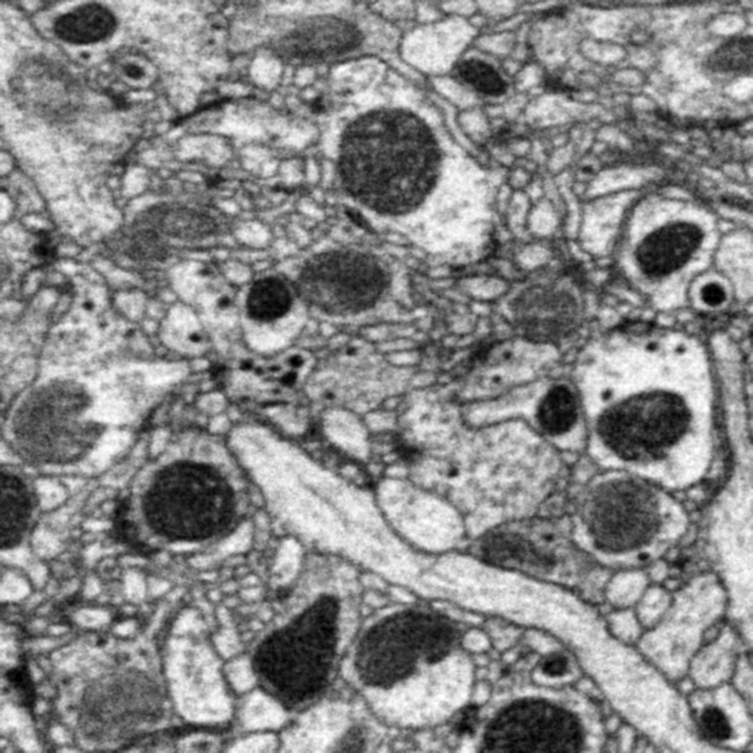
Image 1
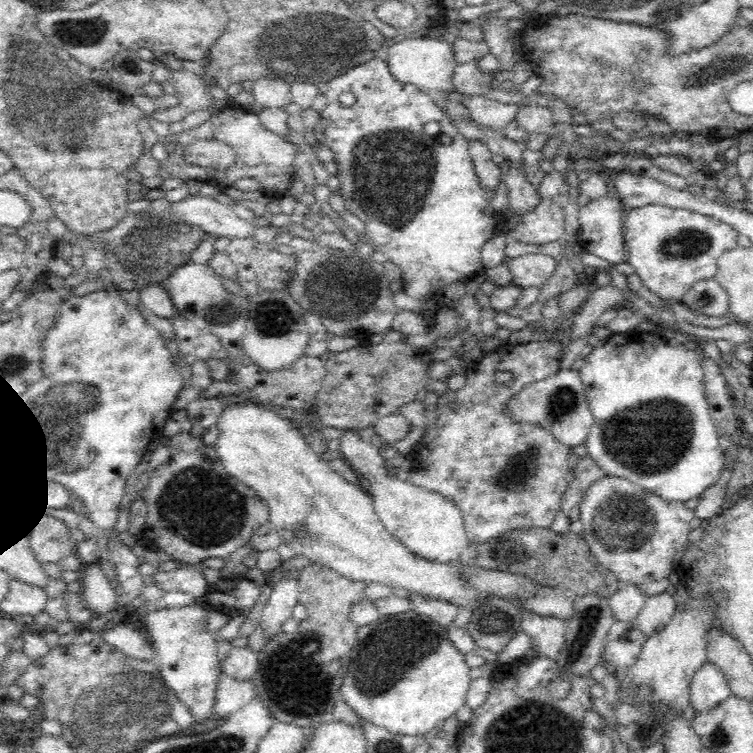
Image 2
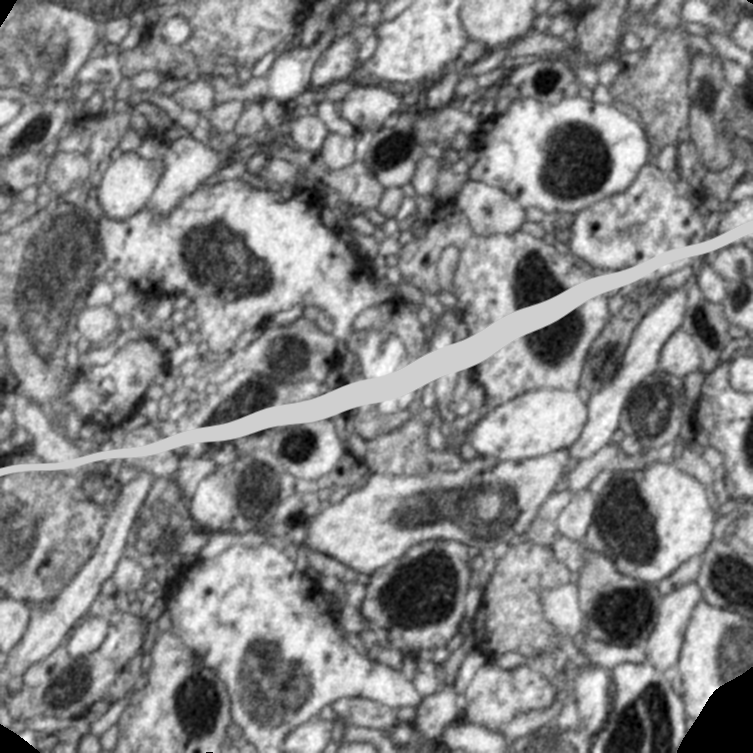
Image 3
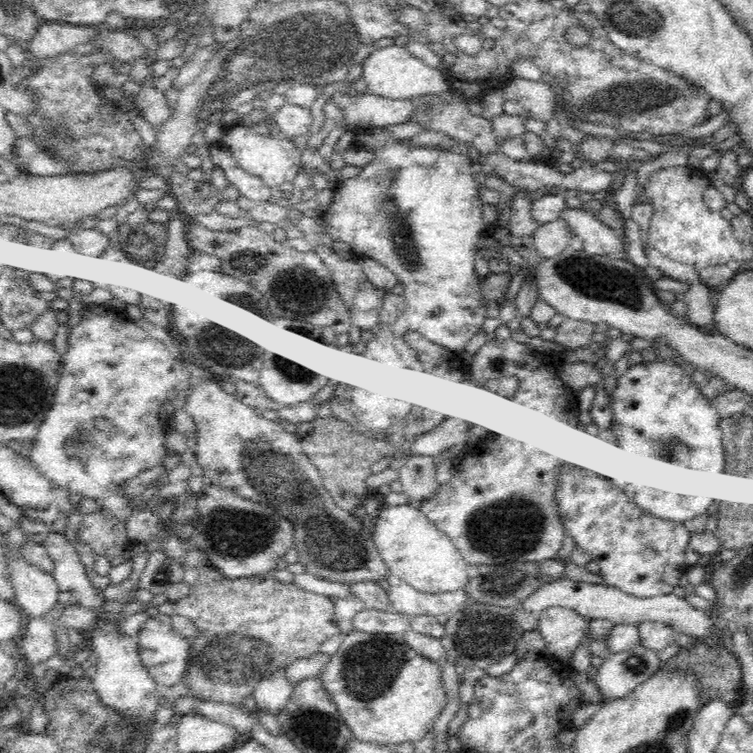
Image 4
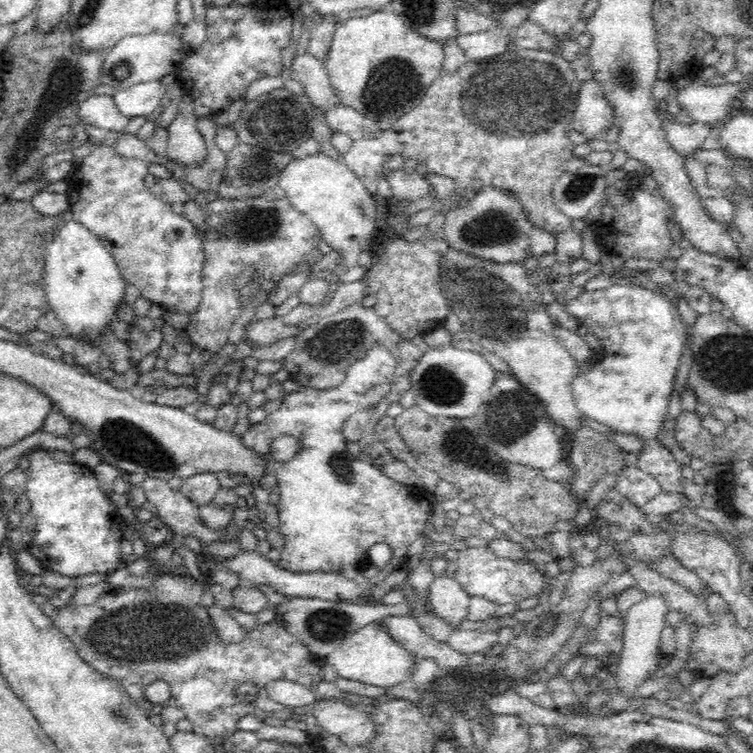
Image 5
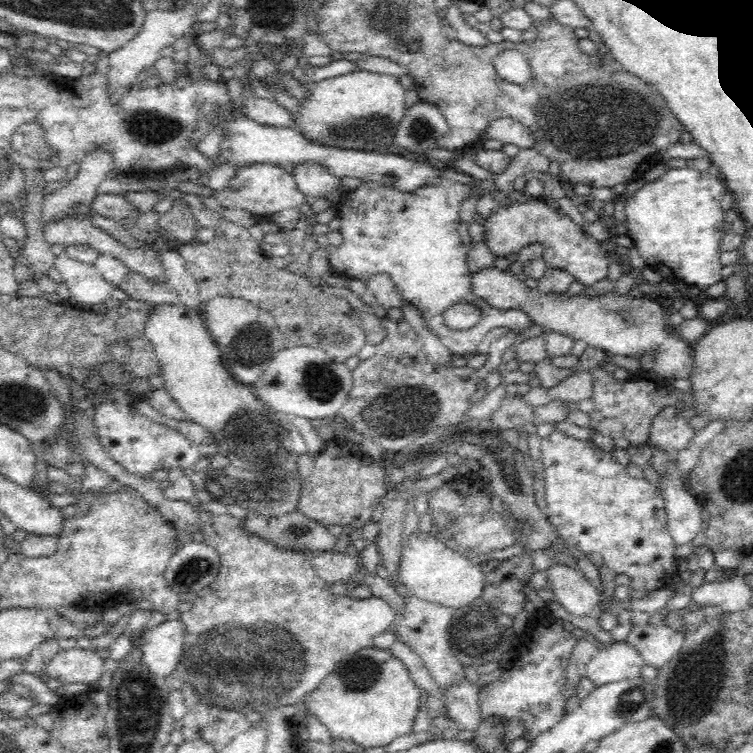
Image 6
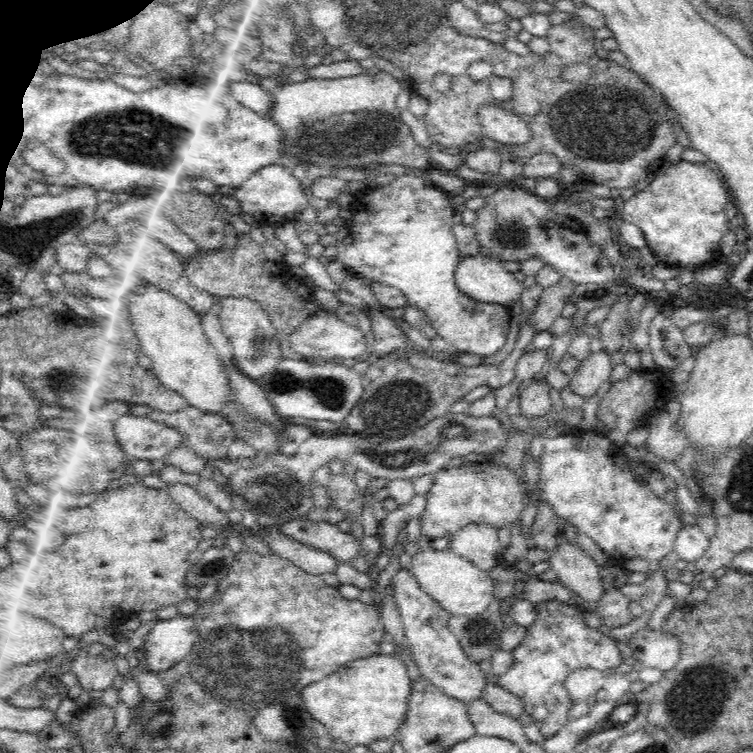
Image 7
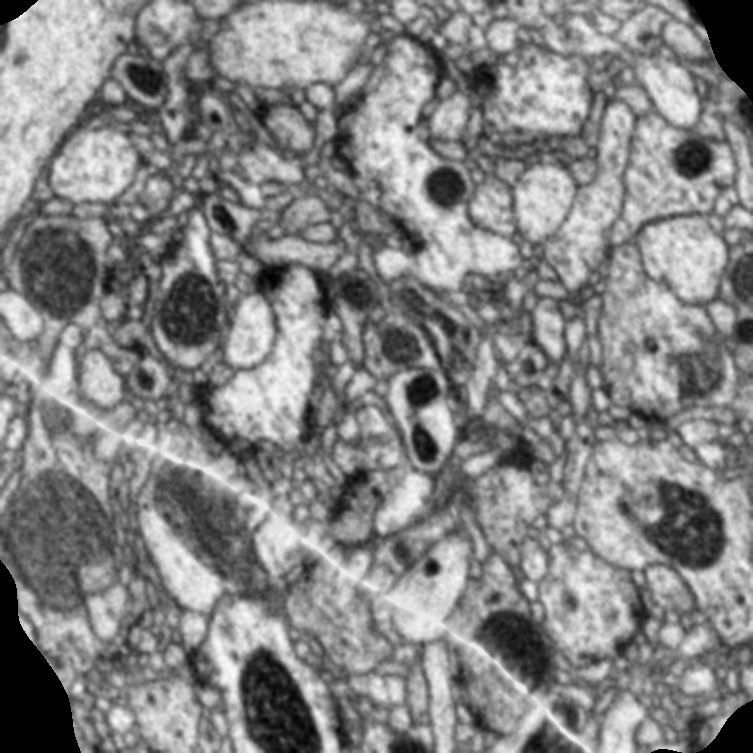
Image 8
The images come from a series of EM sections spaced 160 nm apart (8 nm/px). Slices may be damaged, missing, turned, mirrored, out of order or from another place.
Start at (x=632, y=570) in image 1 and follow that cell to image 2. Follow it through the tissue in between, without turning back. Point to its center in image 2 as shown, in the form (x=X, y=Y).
(x=626, y=603)

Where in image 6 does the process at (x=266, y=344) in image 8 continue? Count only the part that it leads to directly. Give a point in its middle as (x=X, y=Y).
(x=622, y=326)

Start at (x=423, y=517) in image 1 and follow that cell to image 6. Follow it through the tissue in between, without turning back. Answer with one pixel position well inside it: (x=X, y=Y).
(x=430, y=571)

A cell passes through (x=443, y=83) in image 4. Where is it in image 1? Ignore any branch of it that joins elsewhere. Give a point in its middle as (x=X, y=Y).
(x=433, y=49)

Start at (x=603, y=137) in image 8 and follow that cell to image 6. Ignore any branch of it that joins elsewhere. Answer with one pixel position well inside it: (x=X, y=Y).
(x=426, y=630)

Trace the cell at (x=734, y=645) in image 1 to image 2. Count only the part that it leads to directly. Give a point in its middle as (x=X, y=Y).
(x=710, y=689)

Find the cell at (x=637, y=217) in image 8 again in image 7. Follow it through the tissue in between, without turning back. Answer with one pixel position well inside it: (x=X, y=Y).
(x=433, y=723)

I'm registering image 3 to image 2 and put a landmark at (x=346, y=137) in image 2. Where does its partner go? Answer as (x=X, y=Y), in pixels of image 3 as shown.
(x=152, y=276)

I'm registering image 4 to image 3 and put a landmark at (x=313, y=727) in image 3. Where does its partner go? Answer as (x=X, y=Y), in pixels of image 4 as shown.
(x=45, y=497)

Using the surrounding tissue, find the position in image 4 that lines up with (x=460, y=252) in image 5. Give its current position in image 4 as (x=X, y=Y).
(x=292, y=513)

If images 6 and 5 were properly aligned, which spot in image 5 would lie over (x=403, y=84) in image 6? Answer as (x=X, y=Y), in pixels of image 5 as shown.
(x=346, y=669)

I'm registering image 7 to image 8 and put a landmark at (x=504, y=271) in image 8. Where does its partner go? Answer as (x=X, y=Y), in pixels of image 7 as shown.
(x=414, y=534)

